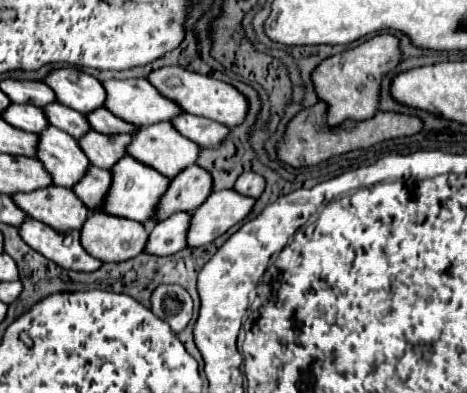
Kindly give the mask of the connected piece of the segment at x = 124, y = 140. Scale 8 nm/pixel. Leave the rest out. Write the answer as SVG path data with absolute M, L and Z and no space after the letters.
M91 130L85 138L79 140L79 146L93 166L111 170L123 156L127 156L127 146L131 144L131 140L133 138L129 134L107 136Z

